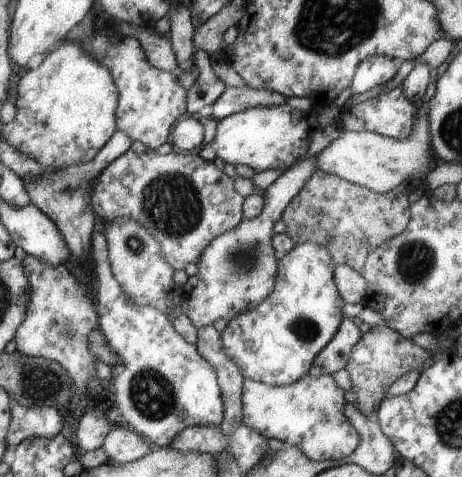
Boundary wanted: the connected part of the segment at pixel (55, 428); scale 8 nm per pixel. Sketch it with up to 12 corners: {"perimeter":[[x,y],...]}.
{"perimeter":[[14,402],[7,441],[53,437],[62,430],[56,407]]}

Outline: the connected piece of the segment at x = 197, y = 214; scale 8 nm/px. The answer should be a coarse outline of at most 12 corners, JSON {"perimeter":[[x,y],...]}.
{"perimeter":[[130,149],[91,192],[136,219],[174,270],[244,221],[234,179],[199,154]]}

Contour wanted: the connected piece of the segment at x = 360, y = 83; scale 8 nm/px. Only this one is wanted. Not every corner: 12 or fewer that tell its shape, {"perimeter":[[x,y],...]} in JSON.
{"perimeter":[[392,57],[364,60],[349,86],[366,92],[396,76]]}

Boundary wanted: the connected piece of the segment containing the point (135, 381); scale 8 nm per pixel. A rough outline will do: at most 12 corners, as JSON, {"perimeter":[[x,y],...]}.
{"perimeter":[[92,238],[115,415],[152,447],[226,418],[215,366]]}

